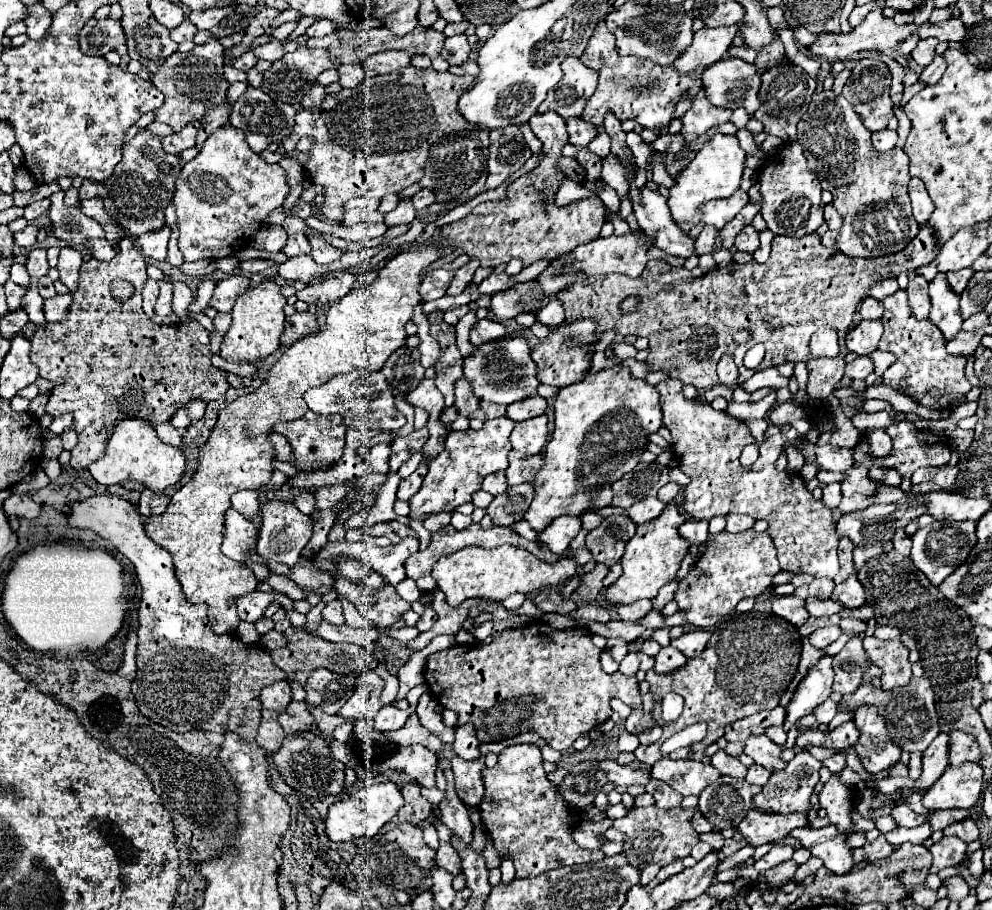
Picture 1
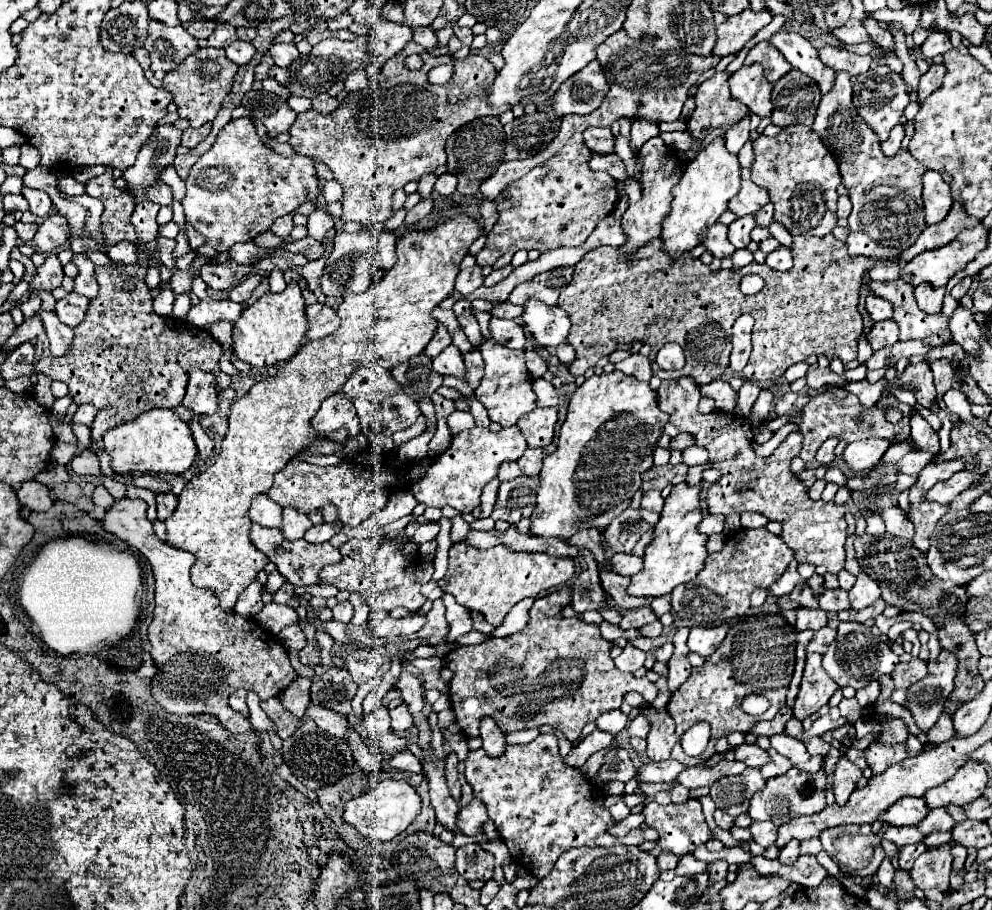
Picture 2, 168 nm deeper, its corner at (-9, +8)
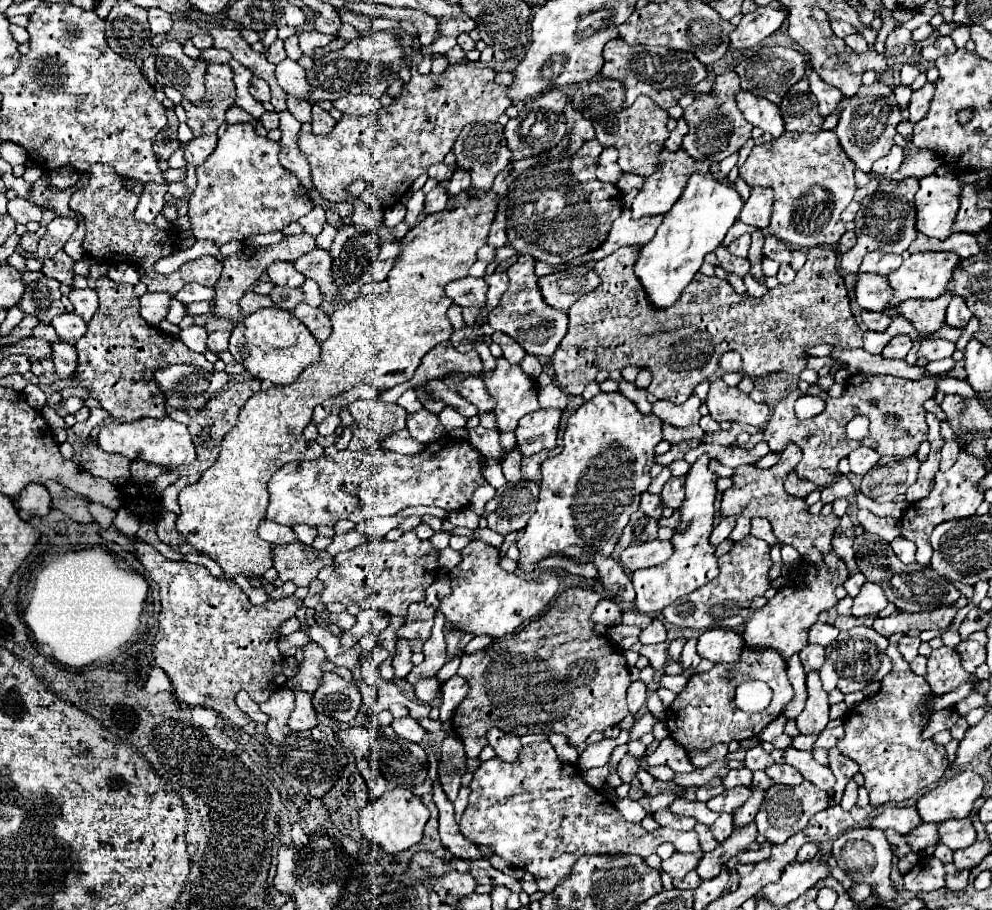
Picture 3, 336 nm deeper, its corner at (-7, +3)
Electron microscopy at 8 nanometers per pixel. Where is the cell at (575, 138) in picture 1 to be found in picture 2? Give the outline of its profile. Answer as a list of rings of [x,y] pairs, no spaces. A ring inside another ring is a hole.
[[[587,128],[583,132],[585,144],[595,154],[613,154],[613,134],[611,128]]]

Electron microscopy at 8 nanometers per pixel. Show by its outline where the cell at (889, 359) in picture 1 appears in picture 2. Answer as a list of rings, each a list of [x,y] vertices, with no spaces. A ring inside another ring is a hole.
[[[957,343],[934,347],[931,352],[925,355],[925,361],[931,359],[947,358],[950,361],[961,361],[967,357],[967,353]]]

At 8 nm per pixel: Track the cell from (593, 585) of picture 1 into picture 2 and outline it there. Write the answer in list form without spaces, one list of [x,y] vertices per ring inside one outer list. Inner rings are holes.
[[[625,552],[625,554],[615,554],[613,560],[611,560],[611,570],[617,572],[617,574],[623,574],[623,576],[633,576],[641,570],[643,566],[643,558],[631,554],[631,552]]]

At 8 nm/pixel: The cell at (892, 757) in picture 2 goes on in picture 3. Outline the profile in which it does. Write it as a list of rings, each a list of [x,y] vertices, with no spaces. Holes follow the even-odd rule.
[[[887,649],[887,653],[891,651],[893,655],[889,657],[895,663],[893,671],[885,675],[879,693],[861,703],[863,717],[859,717],[859,705],[849,711],[843,723],[845,737],[837,743],[837,749],[843,755],[859,763],[871,805],[905,801],[929,789],[931,783],[943,777],[949,763],[945,747],[935,745],[931,739],[921,739],[923,725],[931,715],[923,705],[929,699],[929,683],[925,677],[915,675],[909,663],[895,649]]]

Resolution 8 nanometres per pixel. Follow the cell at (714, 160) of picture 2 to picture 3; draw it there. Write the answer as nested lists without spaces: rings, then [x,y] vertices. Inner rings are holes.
[[[693,173],[683,189],[679,201],[663,215],[663,223],[657,235],[641,247],[635,263],[635,275],[639,275],[643,289],[657,307],[669,307],[679,299],[681,291],[691,283],[693,275],[703,265],[703,257],[723,241],[729,227],[737,221],[743,209],[741,195],[729,185],[713,177],[713,173]]]

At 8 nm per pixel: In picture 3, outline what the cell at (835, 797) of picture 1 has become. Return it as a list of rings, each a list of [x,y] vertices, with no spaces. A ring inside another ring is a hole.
[[[851,779],[851,781],[847,783],[847,787],[845,787],[845,793],[843,793],[843,799],[841,799],[839,805],[841,805],[845,811],[849,811],[855,803],[857,803],[857,783]]]

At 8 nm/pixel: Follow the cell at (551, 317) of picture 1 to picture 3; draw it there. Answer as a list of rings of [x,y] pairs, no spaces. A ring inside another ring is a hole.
[[[519,255],[517,263],[513,263],[507,269],[507,275],[509,275],[509,289],[501,297],[499,307],[489,313],[491,327],[513,337],[529,355],[551,357],[567,333],[567,313],[555,311],[547,307],[547,303],[543,303],[543,297],[539,295],[537,289],[537,275],[533,273],[531,255]]]

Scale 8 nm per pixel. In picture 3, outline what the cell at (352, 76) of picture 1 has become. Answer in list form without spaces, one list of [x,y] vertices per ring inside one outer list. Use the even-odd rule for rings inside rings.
[[[367,93],[341,97],[333,105],[335,105],[335,109],[339,109],[345,115],[367,115],[367,113],[379,111],[379,107],[381,107],[381,103],[373,95],[367,95]]]

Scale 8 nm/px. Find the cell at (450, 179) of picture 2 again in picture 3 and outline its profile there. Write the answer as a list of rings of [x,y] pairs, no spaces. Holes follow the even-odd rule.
[[[457,169],[457,171],[451,175],[451,179],[445,183],[445,189],[447,189],[451,195],[457,195],[457,193],[469,189],[469,185],[471,185],[471,177],[467,177],[467,171]]]

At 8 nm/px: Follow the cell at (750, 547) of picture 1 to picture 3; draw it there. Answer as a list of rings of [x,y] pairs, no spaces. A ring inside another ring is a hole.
[[[745,537],[733,543],[731,551],[719,557],[719,577],[709,581],[707,585],[699,587],[685,597],[679,597],[671,605],[663,609],[663,617],[677,627],[691,627],[691,629],[733,629],[745,623],[751,615],[751,601],[757,595],[763,595],[771,587],[769,571],[773,561],[769,557],[769,545],[757,537]]]

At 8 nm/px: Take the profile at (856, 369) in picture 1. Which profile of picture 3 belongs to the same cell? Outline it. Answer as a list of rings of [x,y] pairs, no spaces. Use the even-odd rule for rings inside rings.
[[[925,339],[925,341],[921,341],[921,345],[917,349],[917,359],[921,359],[921,357],[925,357],[927,361],[945,359],[945,357],[951,357],[953,351],[955,351],[955,343],[951,343],[951,341]]]

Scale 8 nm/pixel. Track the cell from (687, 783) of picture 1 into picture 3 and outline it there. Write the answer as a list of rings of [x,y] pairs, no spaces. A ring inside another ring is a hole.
[[[743,767],[743,769],[731,769],[731,771],[727,773],[727,777],[723,779],[723,785],[725,785],[727,789],[737,787],[737,785],[747,785],[747,787],[751,787],[751,771],[749,771],[747,767]]]

